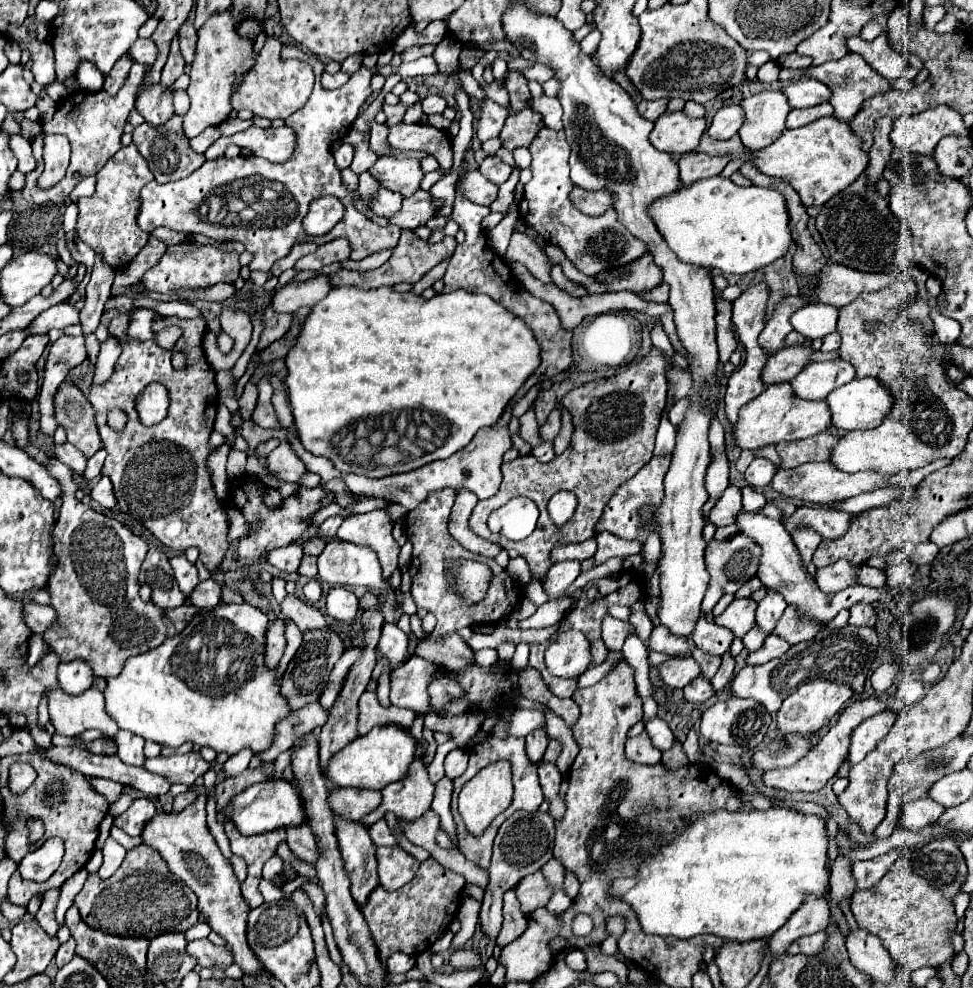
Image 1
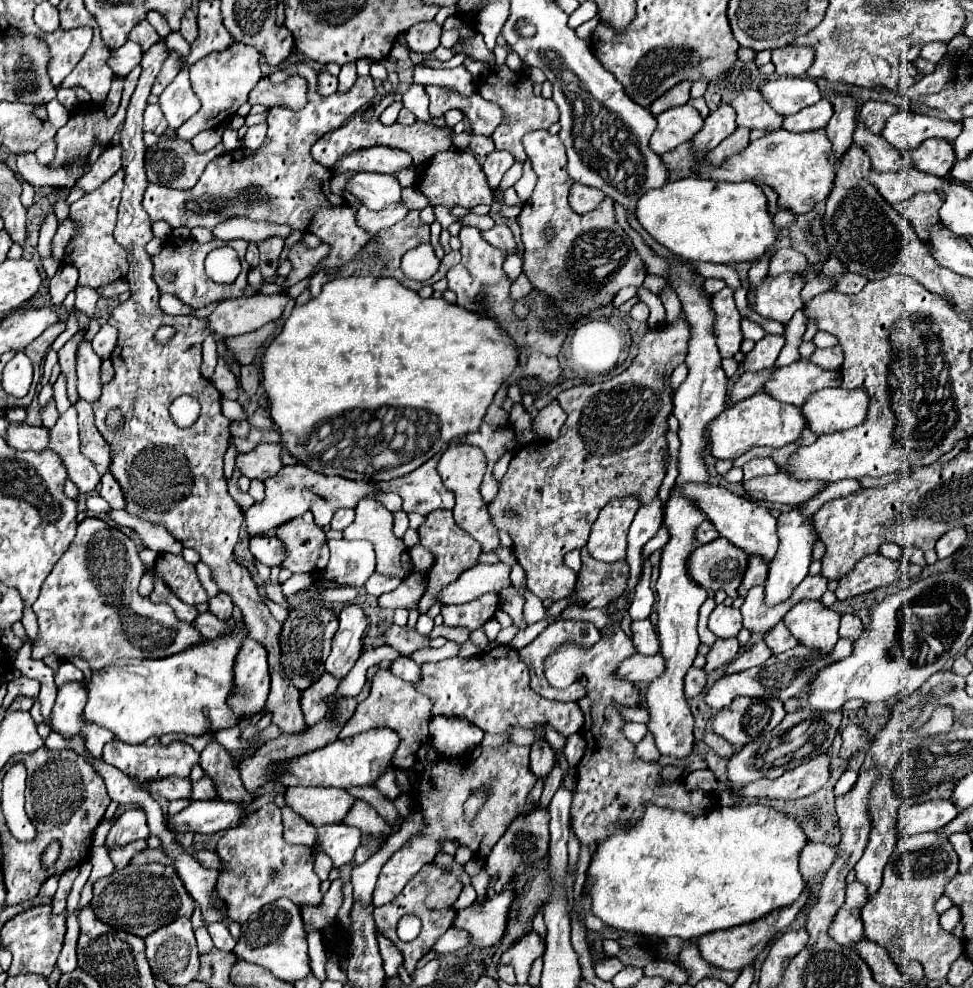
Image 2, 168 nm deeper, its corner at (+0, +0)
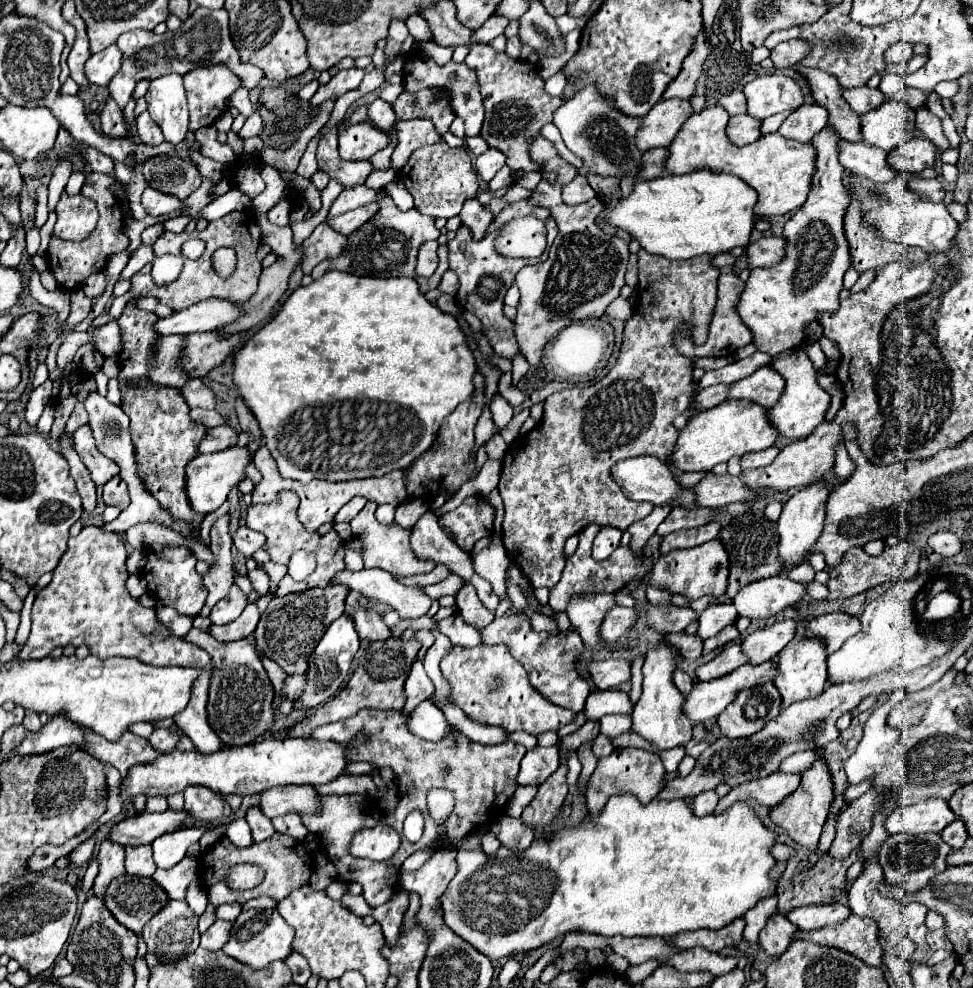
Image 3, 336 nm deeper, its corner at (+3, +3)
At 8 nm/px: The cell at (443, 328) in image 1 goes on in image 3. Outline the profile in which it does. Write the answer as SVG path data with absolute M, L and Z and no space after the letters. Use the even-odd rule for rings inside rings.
M330 270L324 276L320 276L318 280L314 280L310 286L300 286L296 288L288 300L282 304L282 308L278 310L278 314L264 324L236 354L234 354L234 374L232 380L240 392L240 398L244 400L244 404L248 406L248 410L254 414L254 418L258 420L258 426L262 430L262 438L266 448L270 450L270 454L274 456L280 476L282 478L292 478L292 480L300 480L300 482L310 482L314 478L322 478L328 482L342 482L342 480L356 480L356 478L370 478L370 476L384 476L390 470L396 468L406 468L410 466L412 460L416 460L418 456L422 456L426 452L426 448L430 448L430 444L434 444L438 428L442 424L442 420L464 400L468 400L472 396L472 378L476 374L476 360L472 356L472 352L468 350L466 338L456 322L456 318L452 318L450 314L440 312L438 306L430 304L418 290L416 280L408 277L392 277L392 278L374 278L359 277L346 272L338 272L338 270ZM360 400L370 400L370 402L390 402L390 410L388 410L388 426L382 430L380 440L376 440L372 446L370 444L354 444L354 436L356 436L356 410L360 406Z

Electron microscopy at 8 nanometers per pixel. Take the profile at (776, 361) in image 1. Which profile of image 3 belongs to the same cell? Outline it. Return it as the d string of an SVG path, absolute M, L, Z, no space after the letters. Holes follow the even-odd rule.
M718 384L718 386L710 386L710 388L698 388L694 392L694 408L698 410L708 410L714 408L718 404L722 404L728 396L728 386L726 384Z

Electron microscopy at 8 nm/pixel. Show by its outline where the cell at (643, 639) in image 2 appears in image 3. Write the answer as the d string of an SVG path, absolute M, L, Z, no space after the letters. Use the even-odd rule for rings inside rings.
M614 606L614 608L610 608L610 612L606 612L606 620L602 620L600 636L606 642L614 644L614 642L618 642L630 630L630 626L636 622L636 618L638 618L636 608Z

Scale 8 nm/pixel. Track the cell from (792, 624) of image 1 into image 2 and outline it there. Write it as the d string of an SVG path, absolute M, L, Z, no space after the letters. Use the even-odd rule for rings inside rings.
M781 621L769 633L765 633L765 643L769 645L769 649L773 653L783 653L783 651L793 649L797 645L797 639L793 639L793 635L789 633L789 629Z

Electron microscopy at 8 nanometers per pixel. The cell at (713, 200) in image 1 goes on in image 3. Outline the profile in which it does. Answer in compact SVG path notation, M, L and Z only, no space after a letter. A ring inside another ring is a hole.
M694 170L680 176L668 174L658 180L636 182L632 192L624 196L612 212L604 214L604 222L628 232L650 254L666 256L670 260L690 260L700 254L720 254L736 246L748 246L748 238L754 228L756 198L754 188L732 174L718 174L710 170Z

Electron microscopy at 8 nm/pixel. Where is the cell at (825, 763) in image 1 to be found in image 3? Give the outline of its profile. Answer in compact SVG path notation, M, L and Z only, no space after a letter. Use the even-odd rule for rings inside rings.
M774 772L760 780L750 780L746 784L734 786L724 798L720 798L714 814L724 812L734 802L748 802L748 800L772 808L778 802L782 802L788 794L792 794L798 788L798 784L800 784L798 774L784 774L784 772Z

